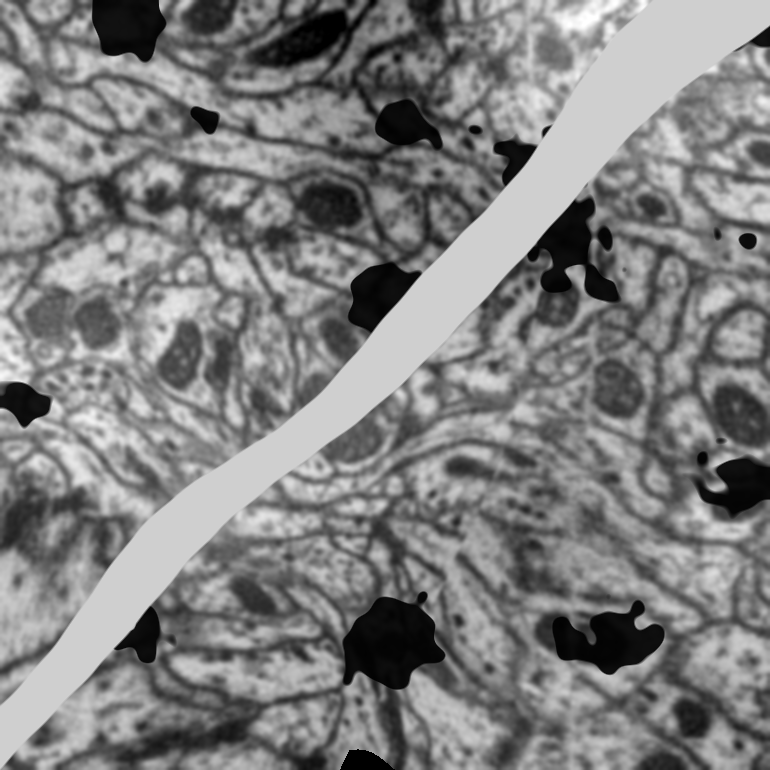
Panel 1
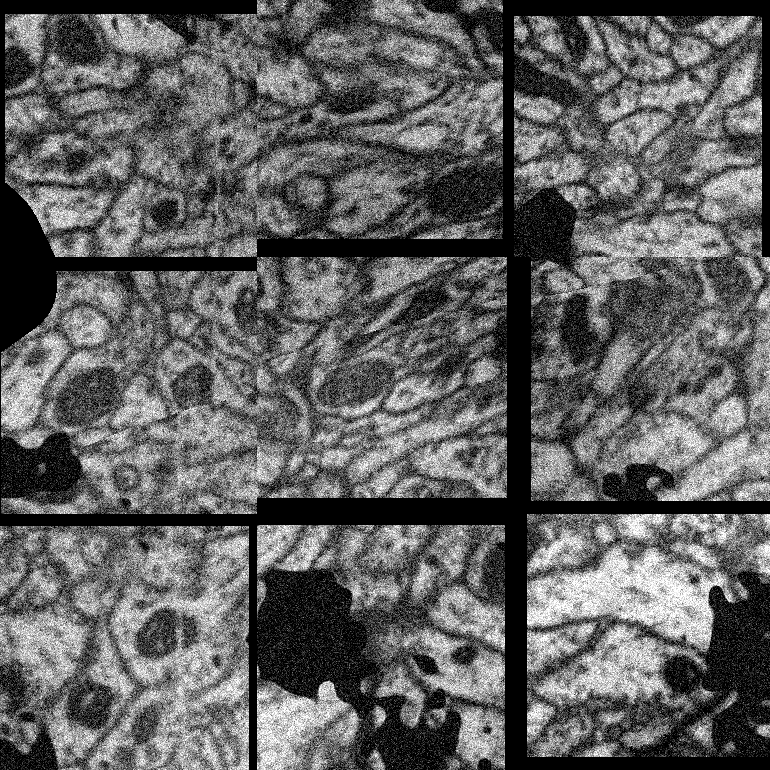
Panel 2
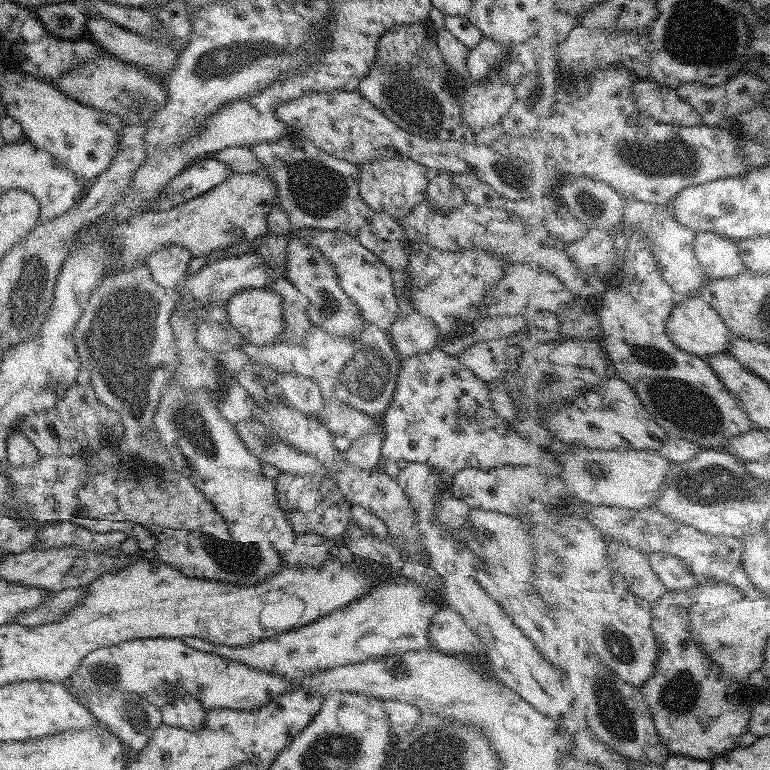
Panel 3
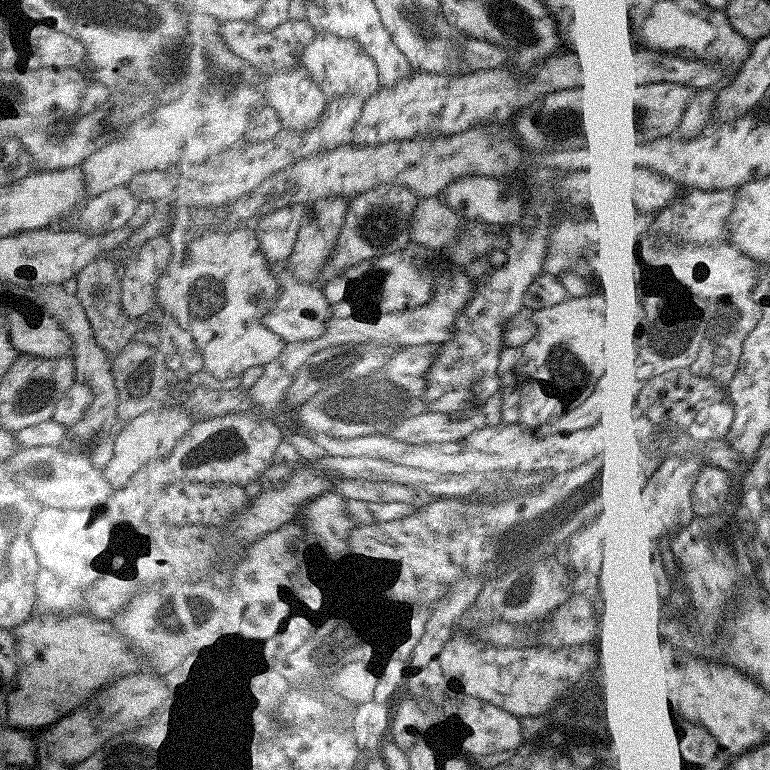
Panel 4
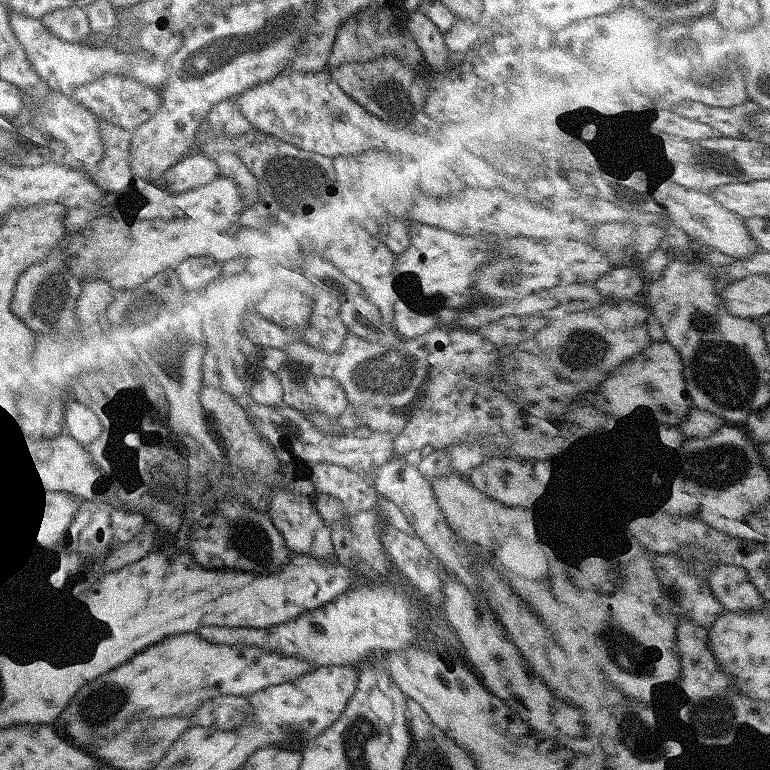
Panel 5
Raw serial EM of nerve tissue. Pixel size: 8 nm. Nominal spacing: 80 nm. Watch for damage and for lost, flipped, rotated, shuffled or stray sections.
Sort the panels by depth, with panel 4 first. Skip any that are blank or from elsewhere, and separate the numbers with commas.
4, 1, 2, 5, 3

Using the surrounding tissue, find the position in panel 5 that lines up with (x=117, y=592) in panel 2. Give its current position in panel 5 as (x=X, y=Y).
(x=662, y=604)

